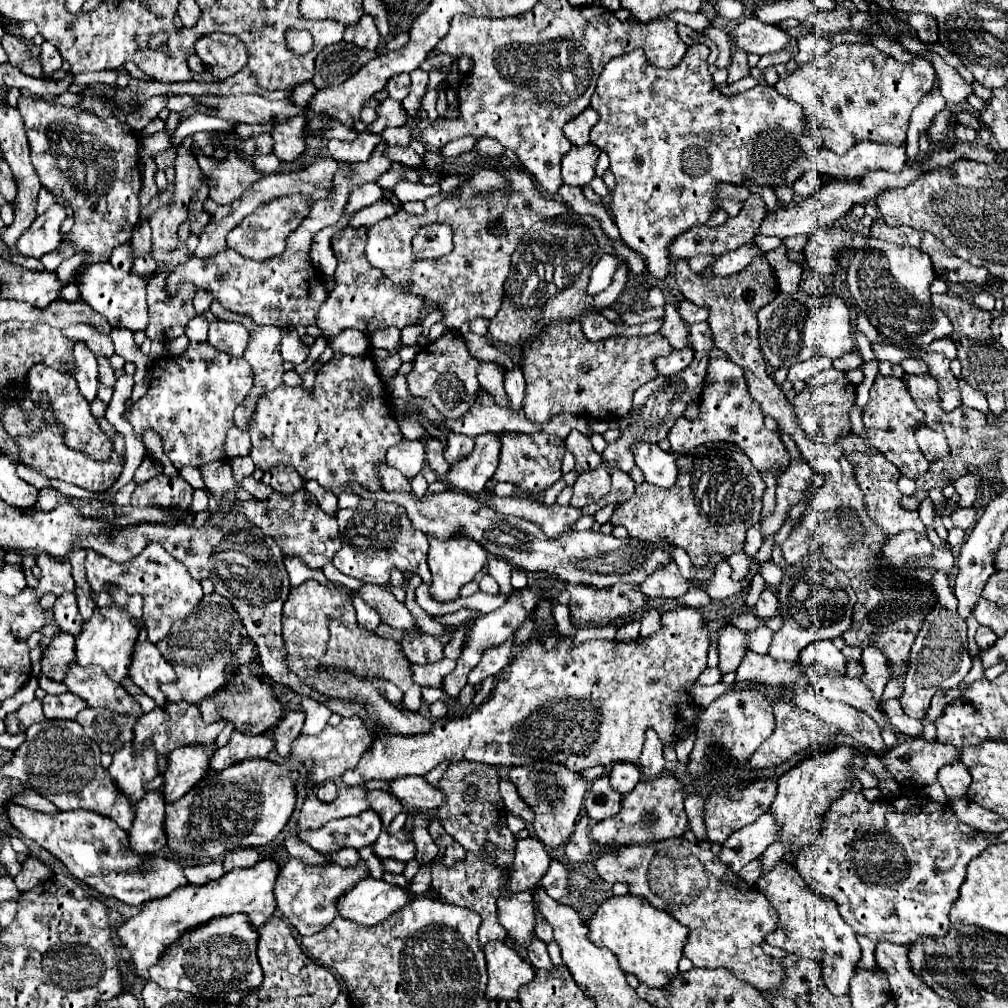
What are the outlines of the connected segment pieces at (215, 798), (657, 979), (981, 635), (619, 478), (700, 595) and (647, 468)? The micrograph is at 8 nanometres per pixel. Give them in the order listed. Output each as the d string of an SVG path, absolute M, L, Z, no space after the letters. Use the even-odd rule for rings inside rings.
M251 758L243 760L239 764L233 764L229 768L223 768L219 772L207 772L203 782L199 782L195 788L191 788L183 798L177 802L167 804L167 820L165 820L165 830L167 830L167 840L171 852L183 856L183 858L193 858L195 862L203 860L221 860L227 852L239 850L239 848L257 848L269 844L287 824L289 816L293 814L295 800L297 800L297 778L299 772L291 770L285 764L271 762L267 758Z
M627 894L611 896L597 908L589 922L589 938L593 944L609 948L621 962L621 968L635 974L639 982L663 988L679 972L677 964L683 956L681 952L687 940L687 928L667 912L653 908L645 898Z
M979 626L977 634L975 634L975 640L977 640L977 644L979 644L981 650L987 650L989 646L995 644L997 636L995 636L995 632L993 632L991 628L987 628L987 626Z
M615 470L611 475L611 490L607 496L603 496L599 502L589 504L587 508L583 508L583 514L595 514L599 508L607 506L607 504L623 504L627 502L633 492L635 492L635 482L631 480L629 474L623 474L619 470Z
M689 590L687 594L683 594L683 596L679 596L679 598L675 598L677 600L677 604L689 604L689 606L703 606L703 604L711 604L711 598L703 592L703 590Z
M635 444L633 454L647 482L659 488L671 488L675 484L679 470L673 454L663 452L657 444Z

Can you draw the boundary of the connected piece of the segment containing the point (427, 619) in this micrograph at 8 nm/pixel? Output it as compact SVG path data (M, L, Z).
M415 575L409 580L405 605L416 618L417 624L422 631L433 636L439 636L445 632L446 626L429 616L414 600L414 592L421 583L422 579L419 575Z

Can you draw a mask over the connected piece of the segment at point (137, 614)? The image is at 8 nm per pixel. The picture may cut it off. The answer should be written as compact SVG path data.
M133 594L125 606L117 606L117 604L95 606L93 616L87 622L83 622L81 634L75 638L77 664L81 664L81 666L97 664L105 670L107 676L111 676L111 680L121 682L129 672L135 640L139 636L139 630L143 628L141 606L143 606L143 600L139 594Z

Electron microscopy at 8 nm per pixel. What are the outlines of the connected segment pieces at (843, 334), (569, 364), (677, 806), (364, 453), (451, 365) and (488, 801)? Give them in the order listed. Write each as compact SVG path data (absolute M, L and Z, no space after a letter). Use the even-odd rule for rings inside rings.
M805 292L779 294L771 304L759 310L759 342L765 362L773 368L791 368L797 362L805 362L815 356L827 356L831 360L851 352L855 348L851 308L839 296L839 302L829 304L823 296L811 296Z
M579 320L551 322L551 326L543 330L543 336L539 334L533 342L521 346L519 366L525 378L525 400L523 400L525 414L531 422L545 422L553 414L563 414L563 412L577 414L583 418L597 418L597 420L617 418L619 420L631 410L629 404L633 400L633 392L657 376L653 368L653 360L669 352L671 352L671 344L663 338L663 334L635 336L635 338L611 336L599 342L591 342L585 338Z
M661 774L655 780L639 782L631 790L631 794L623 796L619 814L615 818L607 818L595 824L591 828L591 834L601 846L627 844L627 842L647 844L655 840L683 836L683 832L687 830L687 814L683 810L683 800L685 800L685 790L671 774Z
M335 352L333 358L317 370L317 378L311 394L307 394L303 386L287 388L283 384L273 392L265 392L259 398L249 430L253 444L251 458L255 466L261 470L269 470L275 464L289 464L301 474L301 478L317 480L323 488L331 490L337 496L343 492L343 488L347 488L353 482L359 482L369 490L379 490L381 484L375 466L385 462L387 448L403 440L397 422L391 420L389 402L391 400L387 386L375 370L375 358L371 352L365 352L361 356Z
M449 330L439 340L431 342L417 354L413 362L413 372L407 374L407 388L411 396L429 400L437 408L437 412L443 414L445 418L457 420L473 406L477 398L479 390L477 366L479 360L469 354L463 336L455 330Z
M461 760L461 762L453 762L445 774L439 780L439 788L443 794L447 794L447 804L439 806L439 822L443 826L443 830L447 834L451 834L451 838L455 842L459 842L467 852L479 856L481 860L489 860L491 864L495 864L501 872L509 872L511 864L513 864L513 854L515 854L515 834L507 828L505 816L507 810L503 808L503 800L499 796L499 770L497 766L487 766L487 764L479 764L479 762L469 762L469 760ZM477 784L479 788L479 796L475 802L465 802L463 800L463 792L467 786ZM485 844L493 844L495 850L491 856L485 856Z

